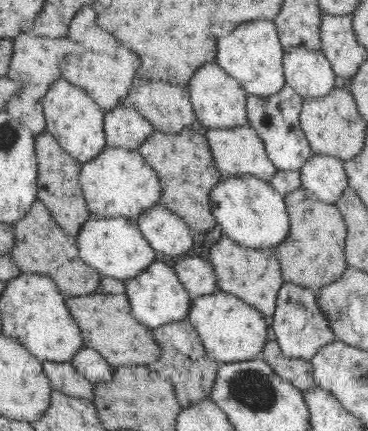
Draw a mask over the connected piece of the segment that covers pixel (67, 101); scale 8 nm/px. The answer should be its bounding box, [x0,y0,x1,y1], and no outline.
[41,78,106,164]

